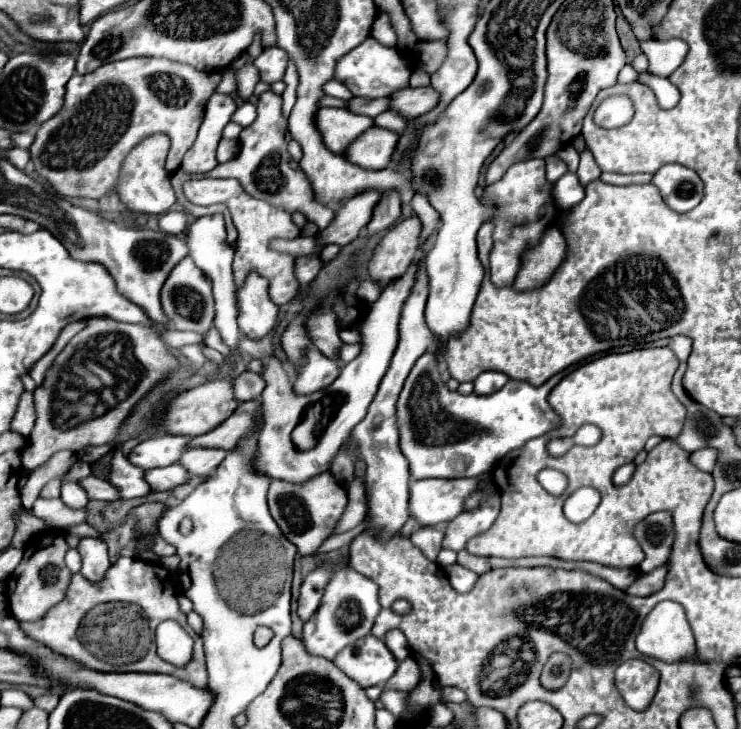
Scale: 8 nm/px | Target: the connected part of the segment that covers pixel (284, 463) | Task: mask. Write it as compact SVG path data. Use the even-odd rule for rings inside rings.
M416 262L410 266L410 270L390 282L380 300L376 300L370 306L370 312L366 320L360 324L360 354L348 362L340 370L340 378L336 378L334 384L328 388L308 394L308 396L296 396L290 384L288 372L282 368L276 356L268 354L262 358L262 378L266 380L266 388L262 392L262 412L264 412L264 428L260 432L258 440L258 454L254 460L254 468L270 478L280 478L288 482L304 482L310 476L316 476L320 472L328 470L328 464L332 456L338 452L340 444L350 438L352 428L366 416L370 402L374 400L378 386L384 378L384 374L390 368L392 356L398 346L398 320L400 320L400 308L404 300L408 298L408 292L412 288L412 280L416 274L418 266ZM306 412L312 412L312 438L314 444L306 450L298 448L294 444L292 432L304 422Z

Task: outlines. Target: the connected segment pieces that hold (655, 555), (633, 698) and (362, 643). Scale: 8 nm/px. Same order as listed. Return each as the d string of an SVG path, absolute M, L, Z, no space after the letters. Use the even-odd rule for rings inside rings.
M654 512L634 526L634 538L642 546L646 558L640 564L640 572L650 572L664 566L670 556L670 546L674 540L672 518L668 512Z
M636 658L626 660L616 670L616 688L634 710L646 710L658 688L658 670Z
M372 634L344 648L334 658L334 664L362 688L376 686L380 682L386 684L398 668L398 660L388 646Z

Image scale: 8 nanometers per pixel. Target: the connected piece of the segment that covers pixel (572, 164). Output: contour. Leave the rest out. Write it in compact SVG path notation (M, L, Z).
M564 146L564 148L560 148L558 152L556 152L566 164L568 164L568 170L570 172L576 172L578 170L578 160L580 160L580 154L574 150L574 146Z

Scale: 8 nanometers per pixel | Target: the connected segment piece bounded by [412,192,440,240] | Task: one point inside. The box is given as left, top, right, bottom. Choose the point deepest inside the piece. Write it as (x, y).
(429, 216)

